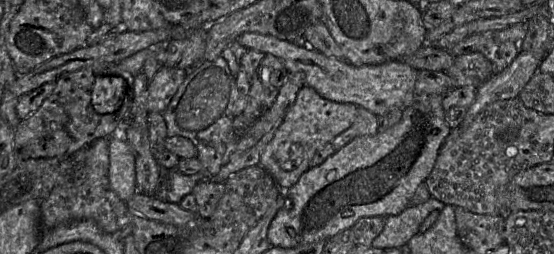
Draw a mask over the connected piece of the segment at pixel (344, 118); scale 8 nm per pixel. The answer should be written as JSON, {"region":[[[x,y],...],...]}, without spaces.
{"region":[[[304,85],[273,139],[262,152],[260,165],[283,191],[287,190],[310,168],[315,153],[354,123],[357,108],[353,103],[325,99],[312,87]]]}

